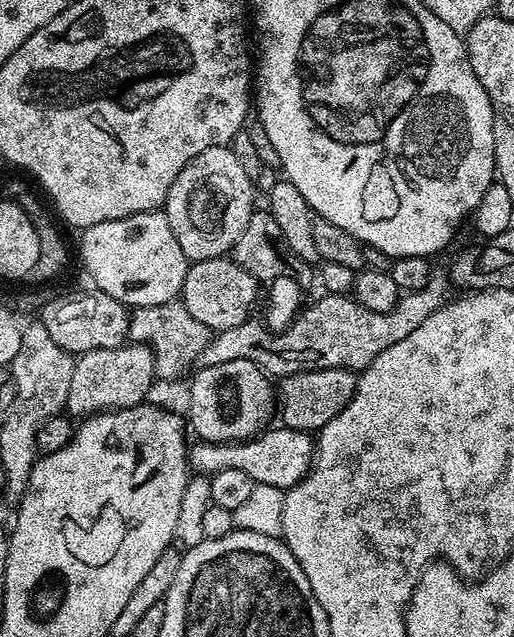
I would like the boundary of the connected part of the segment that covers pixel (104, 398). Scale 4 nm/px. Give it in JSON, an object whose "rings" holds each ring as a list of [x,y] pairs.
{"rings":[[[123,344],[116,348],[89,350],[86,354],[77,355],[66,405],[71,415],[90,413],[93,415],[95,412],[113,412],[133,408],[145,399],[142,397],[149,392],[153,382],[156,382],[154,354],[147,345]]]}

